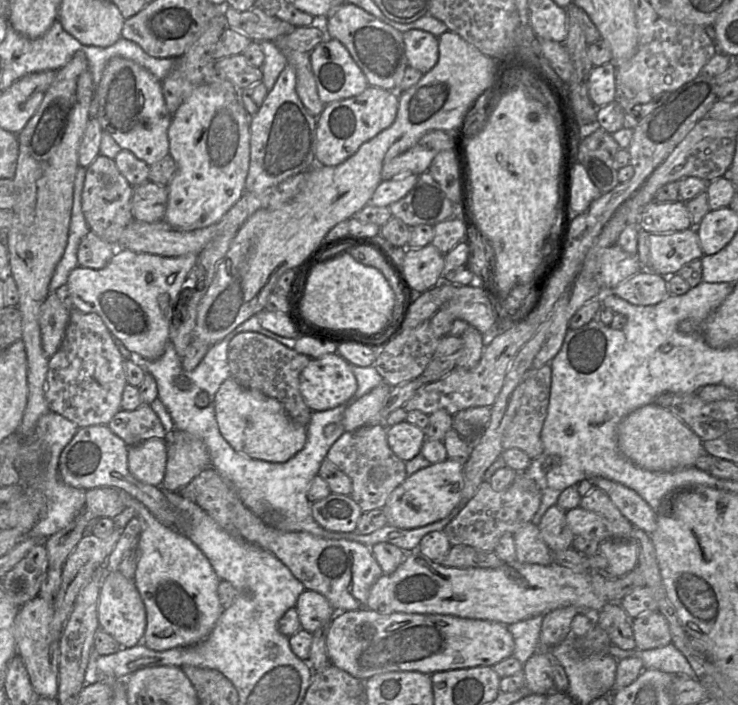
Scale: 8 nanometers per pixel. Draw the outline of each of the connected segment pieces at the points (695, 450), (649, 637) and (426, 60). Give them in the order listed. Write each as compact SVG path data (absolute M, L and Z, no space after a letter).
M654 403L644 405L624 418L618 428L618 445L625 457L651 471L673 471L695 466L697 459L707 453L702 439L688 425Z
M659 611L642 614L632 620L636 649L650 650L671 643L669 625Z
M411 29L403 33L403 41L410 67L425 74L435 66L439 58L438 37L421 29Z

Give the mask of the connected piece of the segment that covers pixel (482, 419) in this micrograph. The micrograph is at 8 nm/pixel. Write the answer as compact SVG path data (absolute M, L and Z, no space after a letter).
M471 407L453 415L453 428L470 445L474 445L479 435L488 426L491 407Z

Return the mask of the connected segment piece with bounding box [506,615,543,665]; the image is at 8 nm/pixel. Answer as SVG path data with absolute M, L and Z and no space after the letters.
M543 615L506 625L514 639L513 655L523 665L538 651Z

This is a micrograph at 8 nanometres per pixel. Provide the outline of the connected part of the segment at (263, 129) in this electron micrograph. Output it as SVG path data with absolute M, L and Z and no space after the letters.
M287 64L262 106L250 122L250 167L245 191L262 193L316 164L316 126L313 116L296 91L295 68Z

